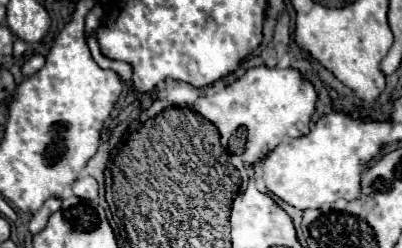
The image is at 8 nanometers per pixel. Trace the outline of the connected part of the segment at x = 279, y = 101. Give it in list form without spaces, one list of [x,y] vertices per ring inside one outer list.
[[[249,68],[243,78],[225,86],[223,90],[201,96],[195,102],[195,110],[211,120],[219,132],[223,142],[227,142],[239,126],[249,130],[249,136],[259,136],[259,130],[267,130],[269,144],[277,146],[285,138],[299,138],[309,132],[309,122],[315,112],[317,92],[311,82],[303,78],[303,74],[295,68]]]

